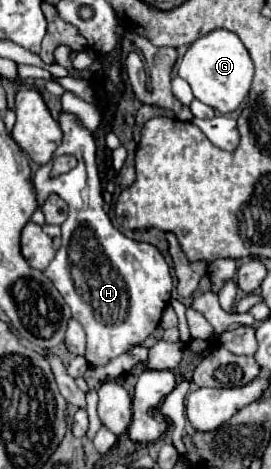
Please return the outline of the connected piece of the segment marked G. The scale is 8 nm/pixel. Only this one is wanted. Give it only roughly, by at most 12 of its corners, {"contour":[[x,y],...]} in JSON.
{"contour":[[234,32],[190,44],[178,74],[222,114],[248,96],[254,64]]}

